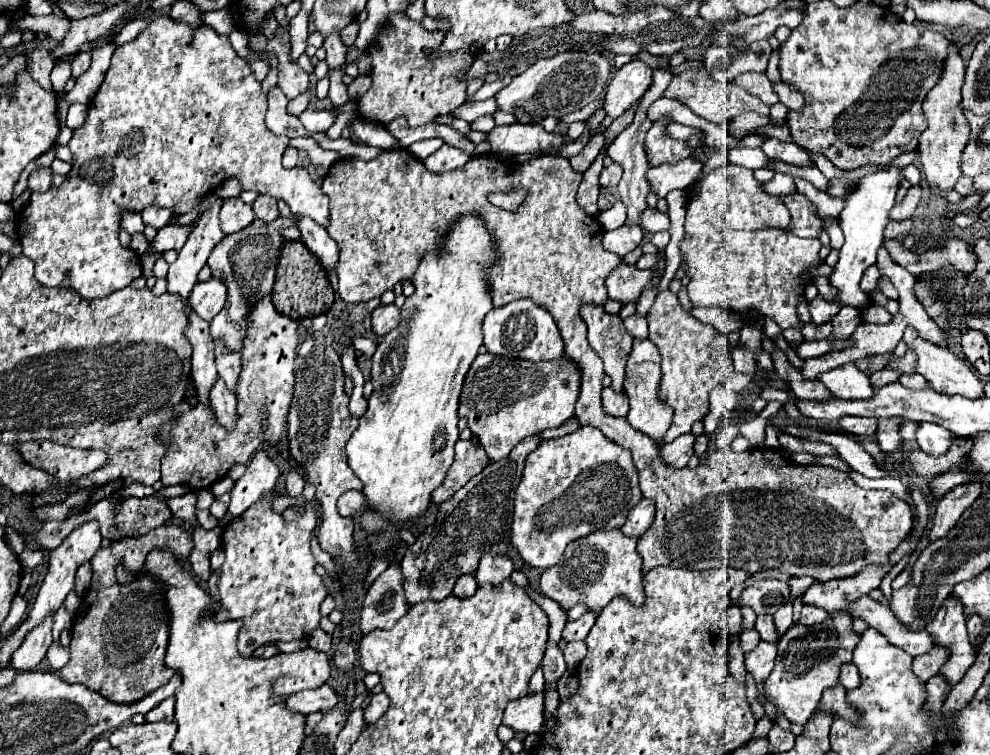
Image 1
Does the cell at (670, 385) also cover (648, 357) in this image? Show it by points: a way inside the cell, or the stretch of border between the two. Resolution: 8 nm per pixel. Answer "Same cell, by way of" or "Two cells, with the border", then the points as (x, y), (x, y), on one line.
Two cells, with the border (648, 339), (659, 349), (659, 354), (661, 355), (660, 393), (664, 401), (667, 401), (667, 404), (674, 411), (671, 427), (663, 439)

